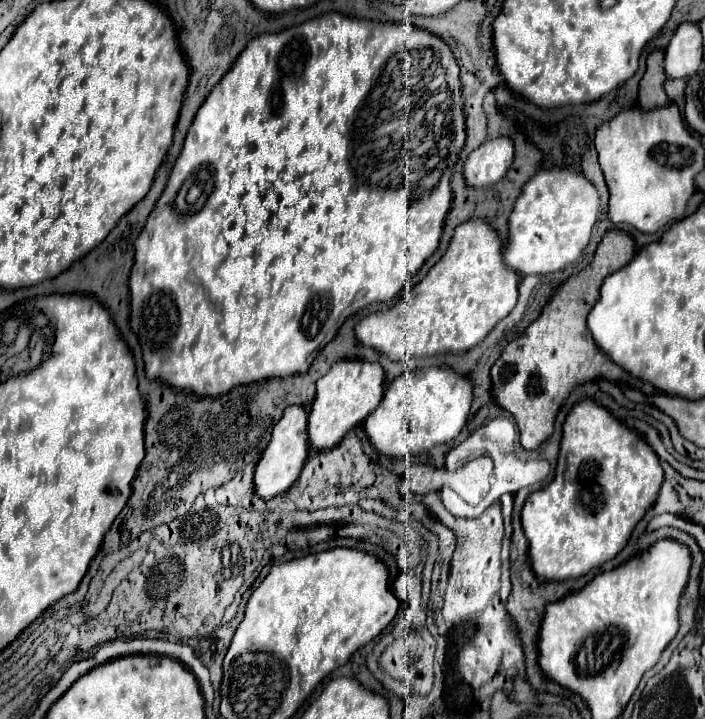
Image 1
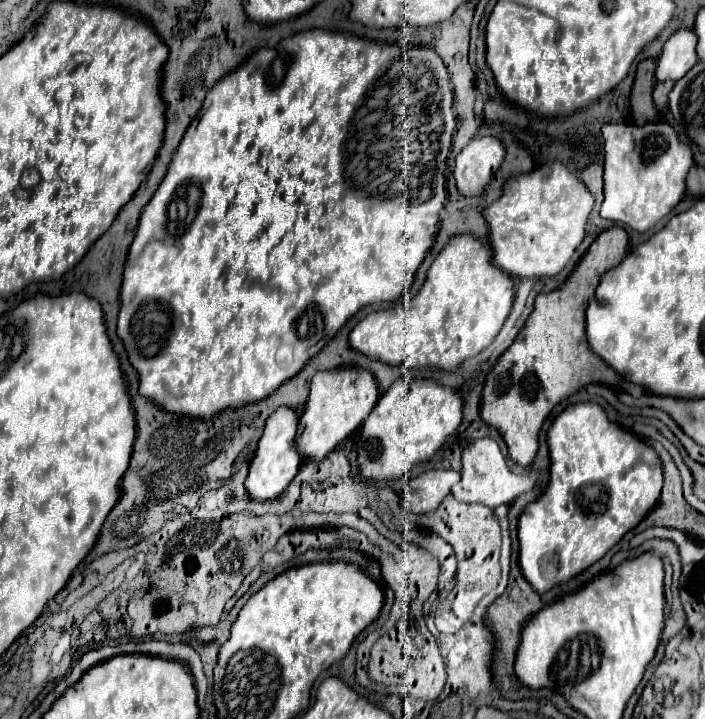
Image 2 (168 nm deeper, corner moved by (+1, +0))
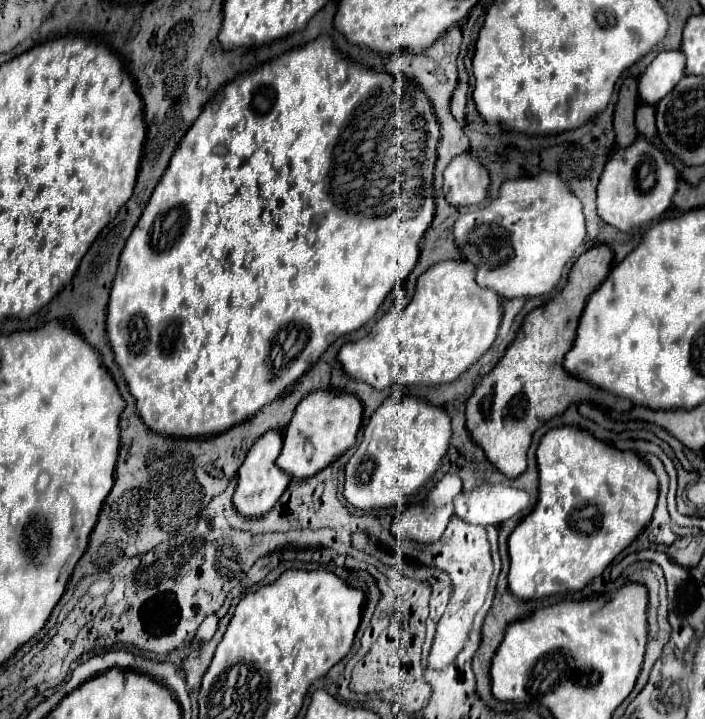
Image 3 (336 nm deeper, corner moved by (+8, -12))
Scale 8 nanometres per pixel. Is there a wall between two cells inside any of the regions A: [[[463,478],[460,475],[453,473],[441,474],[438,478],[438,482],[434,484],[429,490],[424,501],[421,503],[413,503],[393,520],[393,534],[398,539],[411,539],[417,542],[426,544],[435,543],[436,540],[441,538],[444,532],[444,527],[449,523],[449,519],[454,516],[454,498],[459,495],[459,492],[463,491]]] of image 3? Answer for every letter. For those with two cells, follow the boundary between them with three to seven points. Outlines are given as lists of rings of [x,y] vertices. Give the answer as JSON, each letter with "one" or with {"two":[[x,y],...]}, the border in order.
{"A":"one"}

